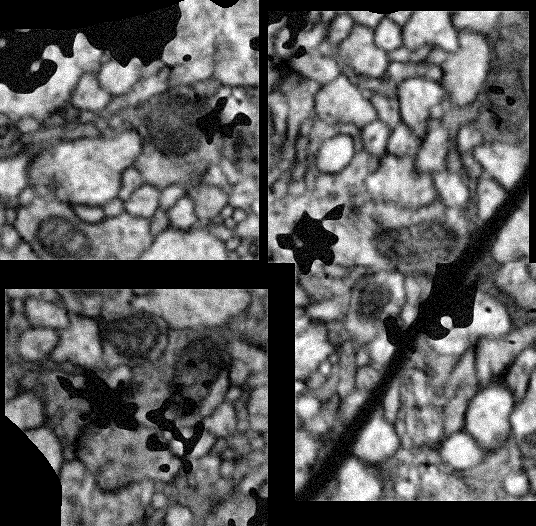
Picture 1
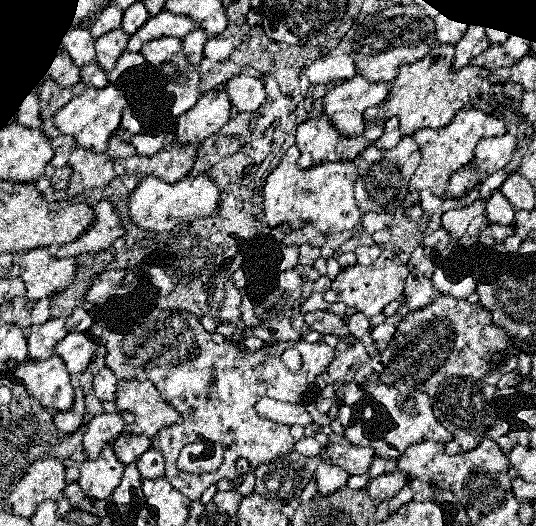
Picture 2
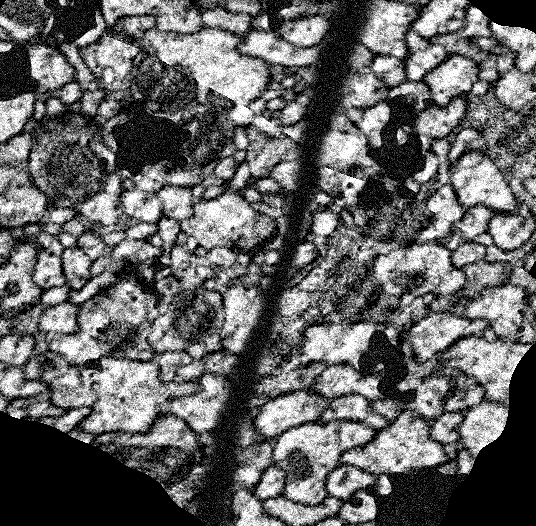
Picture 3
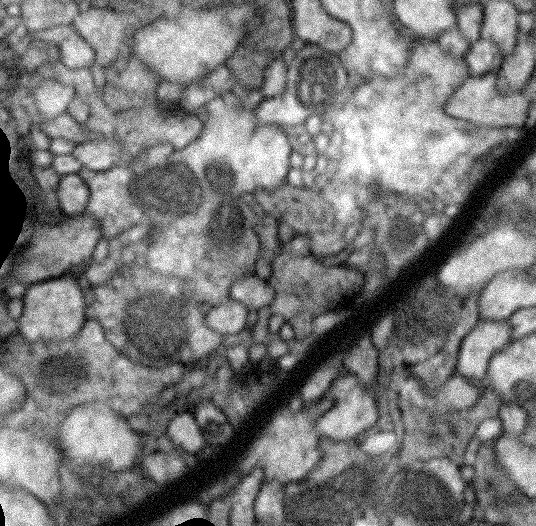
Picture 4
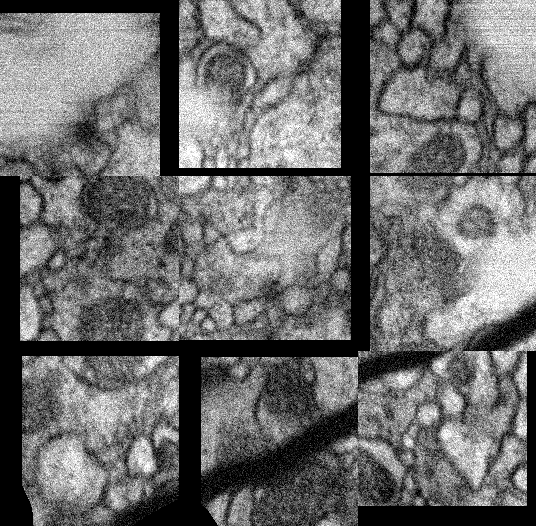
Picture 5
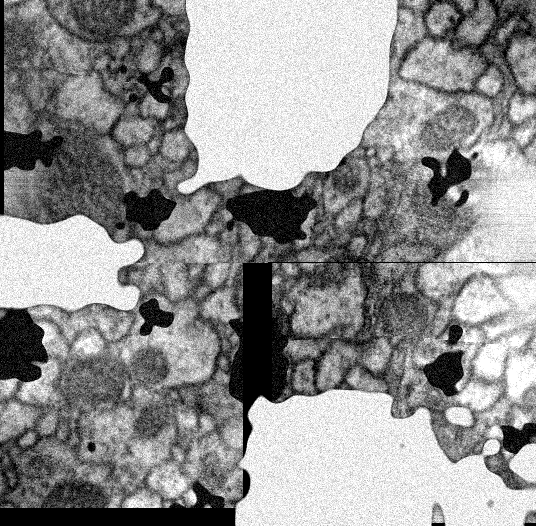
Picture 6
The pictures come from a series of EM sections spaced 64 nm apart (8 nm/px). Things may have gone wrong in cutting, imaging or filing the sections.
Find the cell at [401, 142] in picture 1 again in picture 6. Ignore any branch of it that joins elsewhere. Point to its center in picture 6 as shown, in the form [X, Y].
[444, 16]

